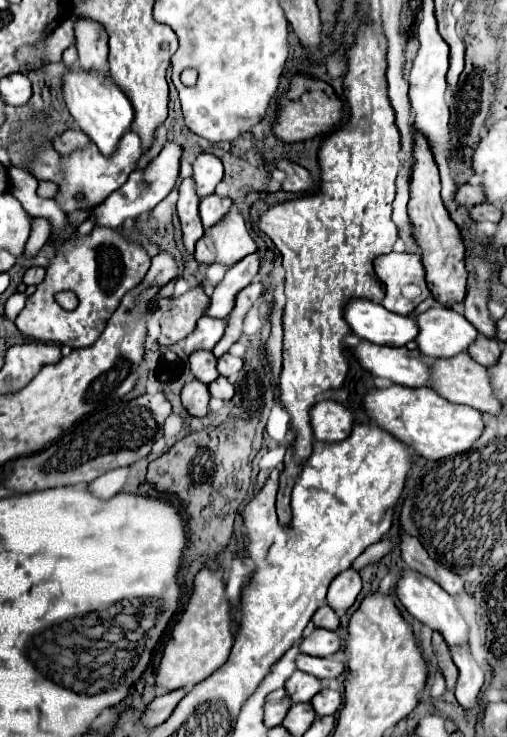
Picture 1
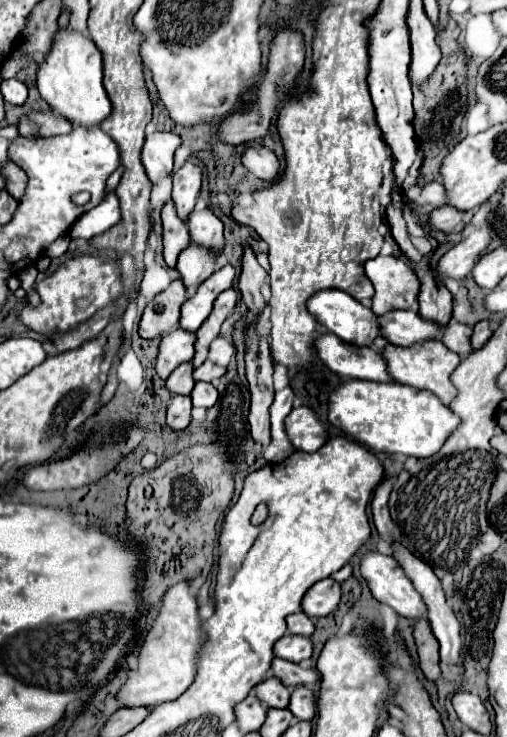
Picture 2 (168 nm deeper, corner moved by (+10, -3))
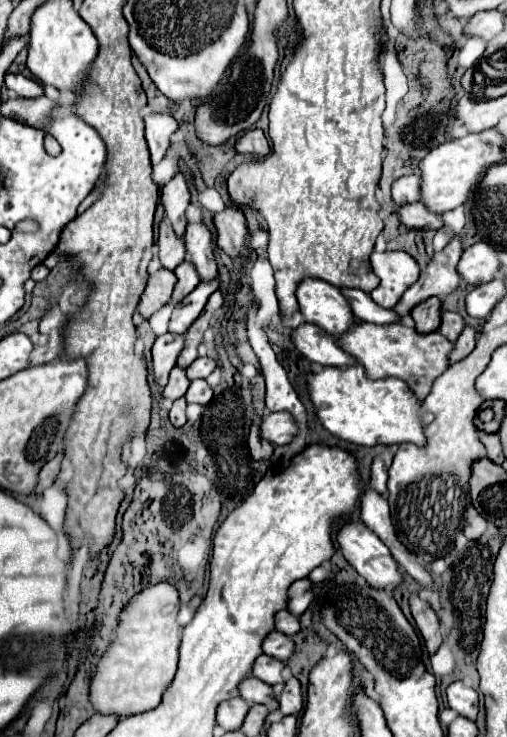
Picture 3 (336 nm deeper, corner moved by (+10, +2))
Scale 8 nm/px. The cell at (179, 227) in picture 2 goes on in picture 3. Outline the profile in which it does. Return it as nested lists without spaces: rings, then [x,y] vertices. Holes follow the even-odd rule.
[[[166,219],[160,223],[160,235],[158,235],[158,257],[162,267],[174,271],[184,259],[186,259],[186,251],[182,247],[182,239],[174,235],[174,231],[170,231],[170,223],[166,223]]]

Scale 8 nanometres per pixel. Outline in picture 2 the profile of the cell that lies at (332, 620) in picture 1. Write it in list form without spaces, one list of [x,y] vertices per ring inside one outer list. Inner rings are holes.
[[[298,612],[298,614],[290,614],[286,618],[288,622],[288,632],[290,634],[300,634],[300,636],[312,636],[316,626],[314,626],[314,620],[310,616],[306,616],[304,612]]]

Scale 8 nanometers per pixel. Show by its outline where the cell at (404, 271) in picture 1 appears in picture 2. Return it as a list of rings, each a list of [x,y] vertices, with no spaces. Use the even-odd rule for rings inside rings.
[[[376,256],[368,260],[364,268],[376,288],[372,298],[372,310],[376,316],[414,306],[418,300],[420,282],[408,260],[398,256]]]

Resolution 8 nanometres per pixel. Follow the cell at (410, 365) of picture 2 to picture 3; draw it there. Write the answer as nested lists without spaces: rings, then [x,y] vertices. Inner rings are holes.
[[[364,321],[354,323],[346,333],[338,337],[338,345],[364,365],[364,371],[370,379],[398,377],[406,381],[406,385],[410,387],[410,391],[418,401],[426,399],[432,381],[446,371],[448,353],[452,351],[452,343],[438,331],[422,335],[416,333],[414,327],[408,327],[404,323],[388,323],[388,325],[376,325]]]

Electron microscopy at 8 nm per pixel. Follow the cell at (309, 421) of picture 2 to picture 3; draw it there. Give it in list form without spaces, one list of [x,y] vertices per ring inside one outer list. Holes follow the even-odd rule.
[[[286,411],[280,413],[266,413],[260,423],[260,437],[270,441],[272,445],[286,445],[296,435],[298,427],[294,427],[294,419],[286,415]]]

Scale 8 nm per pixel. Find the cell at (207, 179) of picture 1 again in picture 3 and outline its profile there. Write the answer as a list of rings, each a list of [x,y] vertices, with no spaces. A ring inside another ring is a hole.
[[[178,173],[170,183],[166,183],[162,187],[162,207],[164,207],[164,215],[166,219],[170,221],[174,233],[178,237],[184,235],[186,231],[186,217],[184,217],[184,211],[190,203],[190,191],[186,187],[186,181],[184,181],[184,175]]]

